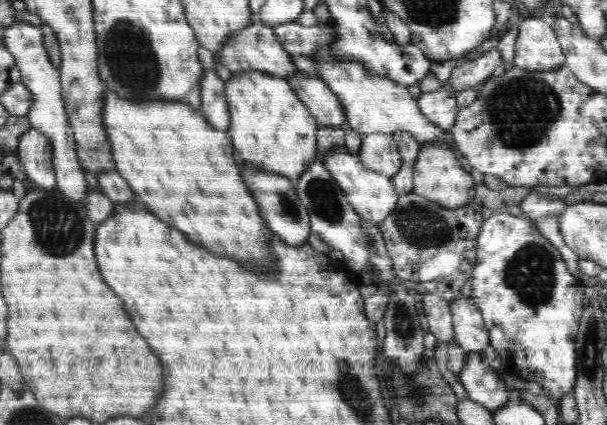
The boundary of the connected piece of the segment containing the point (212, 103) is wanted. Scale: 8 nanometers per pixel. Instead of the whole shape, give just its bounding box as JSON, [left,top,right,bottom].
[199,69,230,133]

